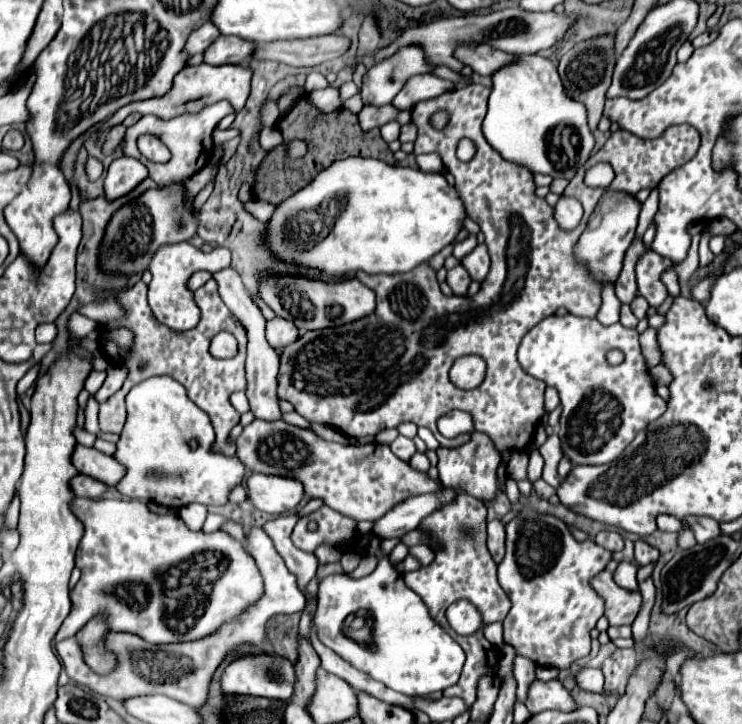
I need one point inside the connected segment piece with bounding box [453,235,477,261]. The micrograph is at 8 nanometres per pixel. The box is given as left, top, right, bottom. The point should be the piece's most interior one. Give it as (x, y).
(461, 249)

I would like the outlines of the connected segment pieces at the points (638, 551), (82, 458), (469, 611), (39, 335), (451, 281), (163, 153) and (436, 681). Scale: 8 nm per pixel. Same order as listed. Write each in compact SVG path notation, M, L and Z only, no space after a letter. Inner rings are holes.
M643 539L635 541L635 561L637 561L639 565L653 563L653 561L657 561L657 557L659 557L659 551L657 551L655 547L651 547L651 545L645 543Z
M75 445L71 461L79 473L93 477L105 485L115 485L119 477L125 473L125 467L117 465L117 461L113 461L111 455L105 455L93 447Z
M465 599L453 603L447 609L447 621L459 635L473 635L477 629L481 629L483 623L477 609L473 609L473 605L469 605Z
M42 323L36 328L35 337L38 344L51 343L57 337L57 327L54 323Z
M457 265L455 269L447 271L447 285L453 289L455 295L465 295L467 287L469 287L469 275L465 273L463 265Z
M141 137L139 139L139 151L155 163L167 163L169 161L169 151L157 143L155 137Z
M383 551L377 553L379 565L377 569L361 579L351 579L349 575L329 575L321 581L319 585L319 603L317 603L317 613L313 617L313 623L317 627L319 639L323 645L339 653L345 661L353 663L353 667L365 671L373 679L381 681L393 691L399 691L403 695L431 695L435 691L443 691L459 681L463 663L465 663L465 653L457 641L451 639L449 633L441 625L437 625L429 611L427 605L421 601L421 597L411 591L405 583L401 573L393 569L389 563L389 555L383 555ZM355 625L363 625L369 629L369 639L357 639Z

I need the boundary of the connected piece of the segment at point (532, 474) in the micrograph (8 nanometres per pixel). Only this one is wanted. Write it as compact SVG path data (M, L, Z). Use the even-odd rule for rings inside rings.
M529 455L529 467L527 467L527 479L535 483L541 477L543 469L543 457L541 455Z

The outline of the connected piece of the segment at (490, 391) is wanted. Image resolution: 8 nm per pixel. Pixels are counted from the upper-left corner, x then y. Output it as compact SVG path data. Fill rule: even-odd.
M467 85L463 89L453 89L451 93L443 93L437 99L419 101L413 111L411 119L417 125L417 141L415 141L415 153L423 151L435 151L441 155L443 165L447 171L455 177L455 187L461 193L461 199L465 201L467 213L471 213L473 221L479 221L479 227L485 235L485 245L489 249L491 257L491 271L481 283L481 289L475 297L445 297L439 289L439 283L435 279L435 271L423 263L415 267L409 273L399 275L369 275L363 271L357 271L355 277L365 283L369 289L375 291L375 311L367 315L365 319L357 319L339 327L329 327L323 331L307 331L303 337L299 337L295 343L285 347L281 351L281 367L279 367L279 397L293 403L295 411L305 417L311 423L325 423L337 431L341 431L347 437L365 437L365 435L377 435L379 431L387 427L397 427L399 423L411 421L415 425L427 427L433 431L437 441L443 447L459 447L467 443L467 433L457 435L453 439L443 437L437 431L437 419L449 411L465 411L473 417L473 427L479 433L487 433L495 447L499 451L505 449L525 449L533 441L533 433L541 417L545 415L543 409L543 393L545 383L525 373L517 361L517 347L521 343L521 337L537 325L541 319L553 315L553 311L565 308L570 314L579 317L595 318L601 307L601 285L597 285L593 279L585 277L585 269L573 261L573 245L577 237L583 233L589 215L593 213L597 201L607 190L616 190L635 195L637 191L649 187L655 189L657 181L671 173L673 169L685 165L689 159L695 157L699 149L699 133L697 129L689 125L671 125L667 131L657 139L641 139L633 133L627 133L623 129L611 133L607 143L587 161L587 163L611 163L615 169L615 179L607 189L601 187L587 187L583 183L585 167L581 167L575 177L571 179L567 193L571 197L577 197L583 203L583 219L581 223L571 229L563 231L559 229L559 223L553 217L553 207L535 195L535 183L533 173L525 169L519 163L505 161L483 137L481 123L487 113L487 97L489 89L483 85ZM445 109L451 115L449 125L443 131L437 131L429 125L429 117L437 111ZM459 139L471 139L477 145L477 153L469 163L461 163L455 157L455 147ZM461 355L479 355L487 363L487 375L485 381L471 389L461 391L455 387L449 379L449 367L453 361Z

